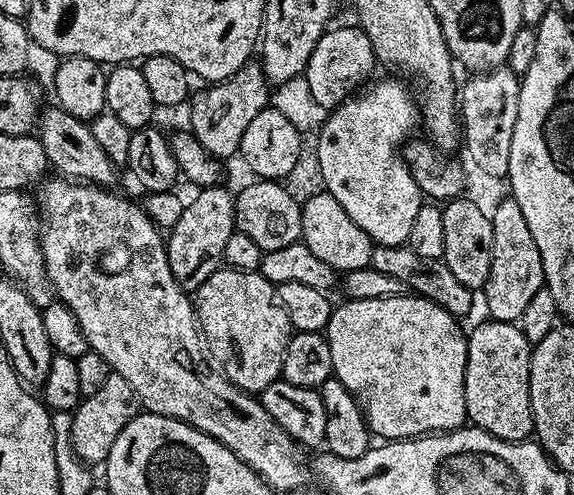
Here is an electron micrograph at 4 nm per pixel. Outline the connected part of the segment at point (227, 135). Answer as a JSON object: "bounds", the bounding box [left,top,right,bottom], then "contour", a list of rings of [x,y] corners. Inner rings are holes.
{"bounds":[190,62,270,158],"contour":[[[249,62],[242,65],[230,78],[217,80],[205,92],[200,92],[191,97],[192,124],[190,131],[196,135],[198,142],[206,146],[212,156],[225,158],[235,157],[240,150],[242,134],[246,134],[246,126],[258,118],[263,108],[270,104],[270,85],[264,76],[264,70],[259,63]]]}

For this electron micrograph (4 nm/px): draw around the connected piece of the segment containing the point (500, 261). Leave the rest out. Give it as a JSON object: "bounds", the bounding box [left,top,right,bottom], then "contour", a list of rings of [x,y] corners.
{"bounds":[482,198,545,322],"contour":[[[505,198],[498,201],[496,209],[491,209],[490,215],[494,230],[494,250],[490,258],[490,278],[486,278],[482,289],[484,304],[488,307],[487,315],[491,319],[516,322],[519,321],[522,310],[526,310],[526,305],[534,298],[534,294],[538,294],[538,290],[545,287],[542,254],[538,250],[538,245],[534,243],[534,237],[530,235],[530,226],[526,226],[526,217],[522,215],[516,200]]]}

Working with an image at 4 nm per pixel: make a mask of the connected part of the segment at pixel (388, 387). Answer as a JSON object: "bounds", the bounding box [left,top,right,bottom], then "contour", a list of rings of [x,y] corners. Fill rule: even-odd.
{"bounds":[326,294,468,441],"contour":[[[415,294],[365,300],[345,299],[343,303],[333,307],[326,329],[332,374],[359,399],[369,429],[389,441],[465,427],[468,420],[464,393],[468,337],[465,329],[460,329],[461,321],[442,310],[442,306]]]}

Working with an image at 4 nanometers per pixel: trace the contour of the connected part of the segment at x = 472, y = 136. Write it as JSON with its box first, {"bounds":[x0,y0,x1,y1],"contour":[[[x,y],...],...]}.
{"bounds":[458,66,521,178],"contour":[[[507,66],[490,69],[489,72],[478,72],[467,77],[469,80],[463,81],[462,87],[458,92],[458,115],[462,125],[462,148],[468,151],[468,156],[472,159],[472,164],[484,176],[500,176],[500,178],[507,177],[510,170],[510,146],[514,139],[514,122],[518,122],[518,94],[520,93],[521,77],[517,73],[511,72]]]}

